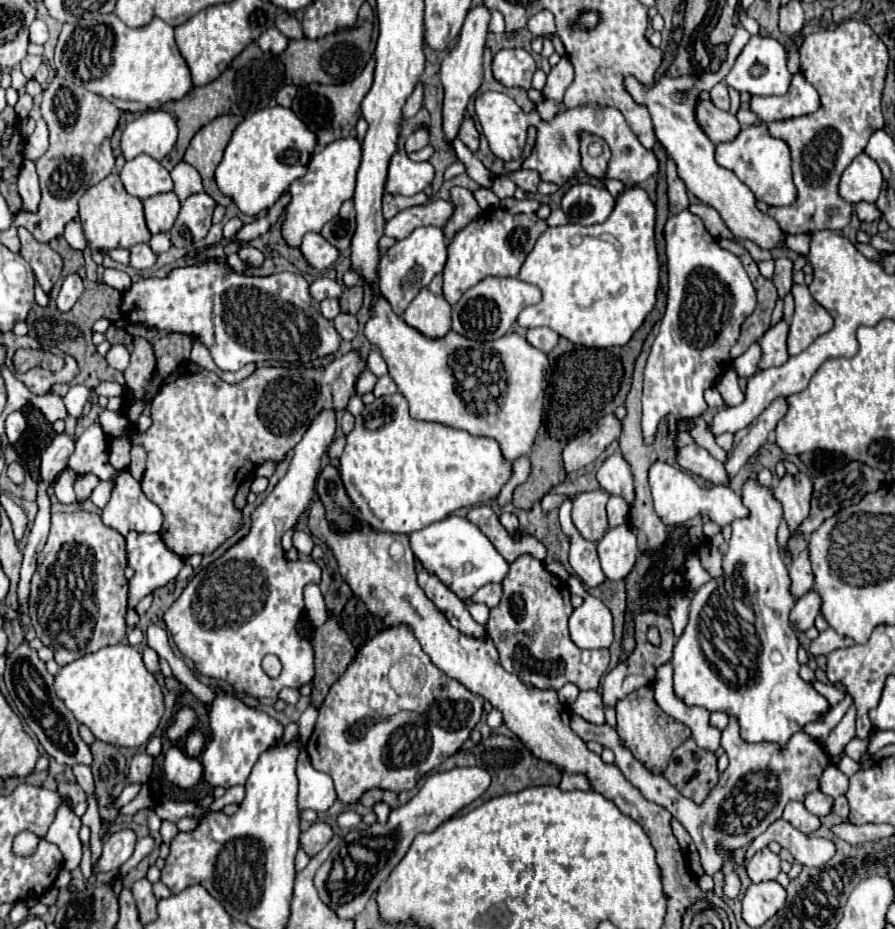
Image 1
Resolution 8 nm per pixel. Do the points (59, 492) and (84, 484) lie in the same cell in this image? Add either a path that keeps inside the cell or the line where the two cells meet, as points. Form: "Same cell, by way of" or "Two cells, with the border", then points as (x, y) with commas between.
Two cells, with the border (75, 502), (74, 482), (76, 482), (76, 478), (79, 475)

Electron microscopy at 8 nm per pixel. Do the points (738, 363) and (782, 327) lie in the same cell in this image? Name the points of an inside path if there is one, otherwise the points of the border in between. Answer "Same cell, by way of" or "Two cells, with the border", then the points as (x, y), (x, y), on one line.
Two cells, with the border (759, 343), (761, 348), (761, 360), (758, 366), (760, 370)

